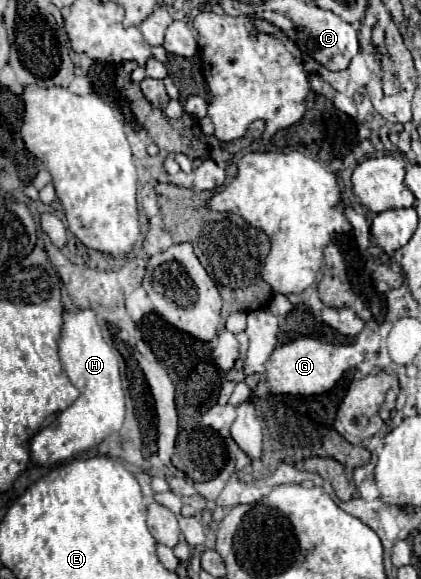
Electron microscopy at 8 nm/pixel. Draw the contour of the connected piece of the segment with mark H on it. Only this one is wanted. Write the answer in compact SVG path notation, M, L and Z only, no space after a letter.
M64 308L62 316L64 318L58 340L58 354L70 382L80 390L80 396L72 406L58 414L58 420L52 426L42 428L30 440L32 460L42 466L52 466L100 444L106 436L120 430L124 422L124 390L116 350L106 344L102 328L96 322L96 314L90 308Z

